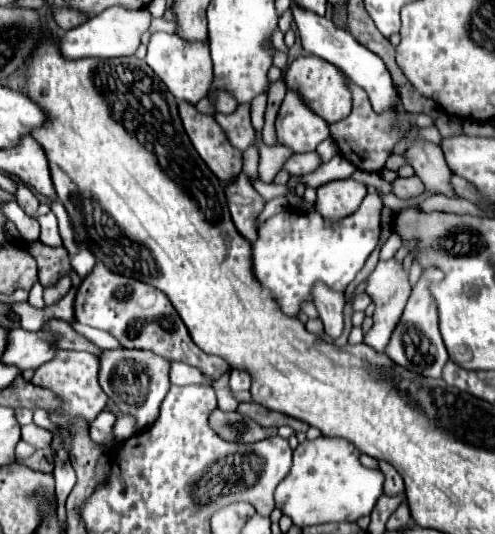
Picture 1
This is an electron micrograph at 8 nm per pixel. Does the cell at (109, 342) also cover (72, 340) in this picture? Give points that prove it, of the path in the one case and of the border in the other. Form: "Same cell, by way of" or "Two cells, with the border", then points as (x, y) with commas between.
Two cells, with the border (72, 323), (76, 332), (85, 336), (90, 342), (98, 346), (100, 350)

